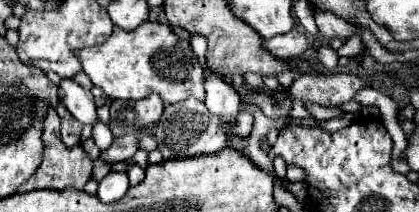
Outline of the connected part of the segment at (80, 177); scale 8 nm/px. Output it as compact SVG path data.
M50 110L48 112L48 118L44 120L42 142L44 142L44 160L38 166L38 170L34 172L34 176L18 188L18 192L30 192L30 190L40 190L40 188L48 188L48 190L66 190L66 188L82 190L86 186L86 182L90 180L92 160L86 156L86 152L82 148L68 150L60 142L60 120L56 118L56 112L54 110Z

